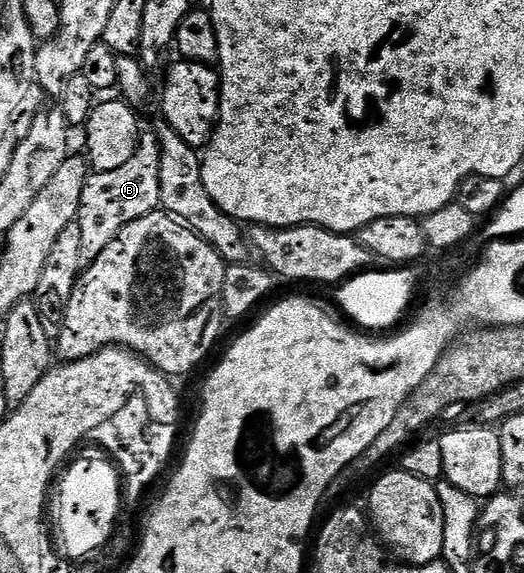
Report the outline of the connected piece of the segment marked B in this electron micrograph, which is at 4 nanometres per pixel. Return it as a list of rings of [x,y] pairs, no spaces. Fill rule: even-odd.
[[[144,131],[140,134],[140,142],[136,144],[134,155],[130,155],[124,166],[114,171],[92,173],[84,180],[82,199],[78,203],[78,215],[74,222],[82,231],[81,262],[96,261],[122,227],[160,209],[159,162],[160,138],[155,132]]]

